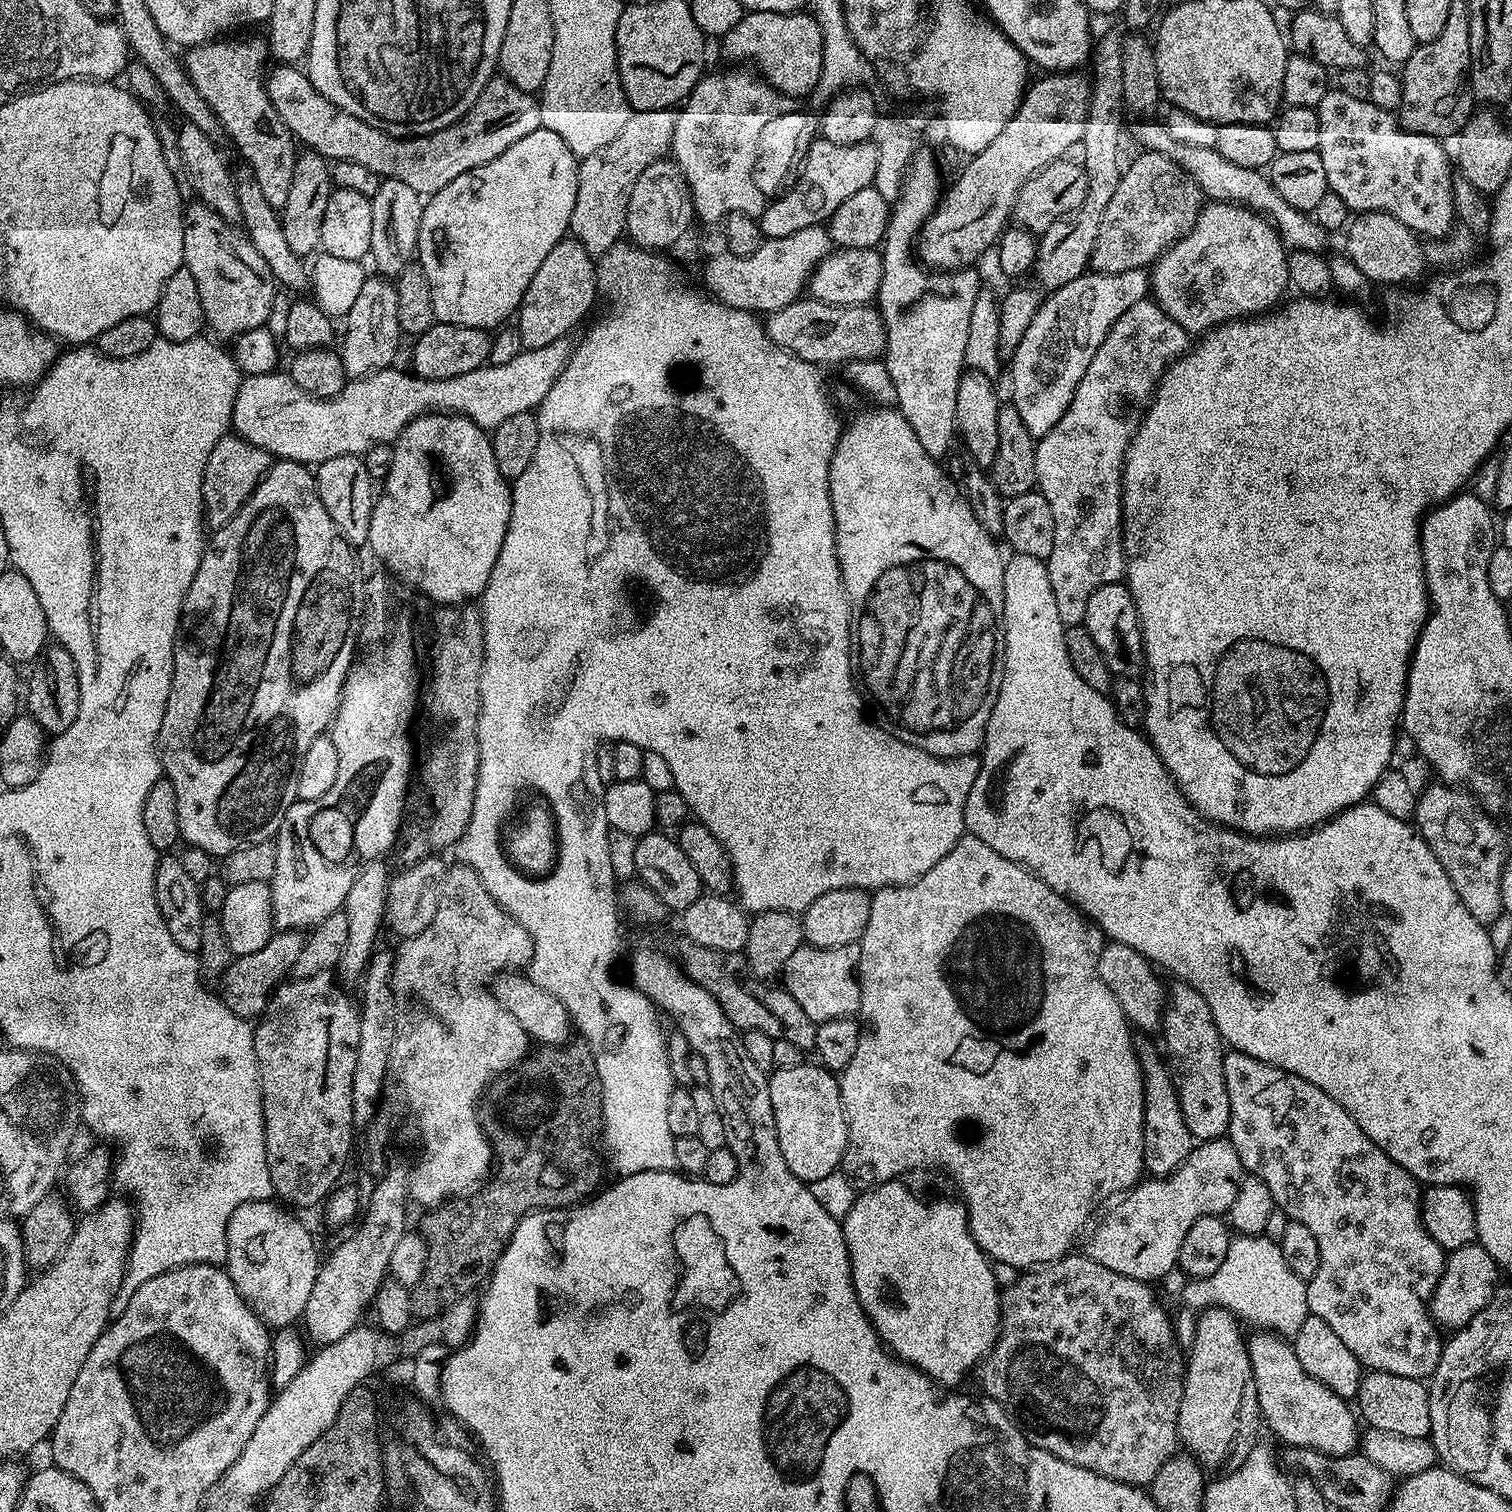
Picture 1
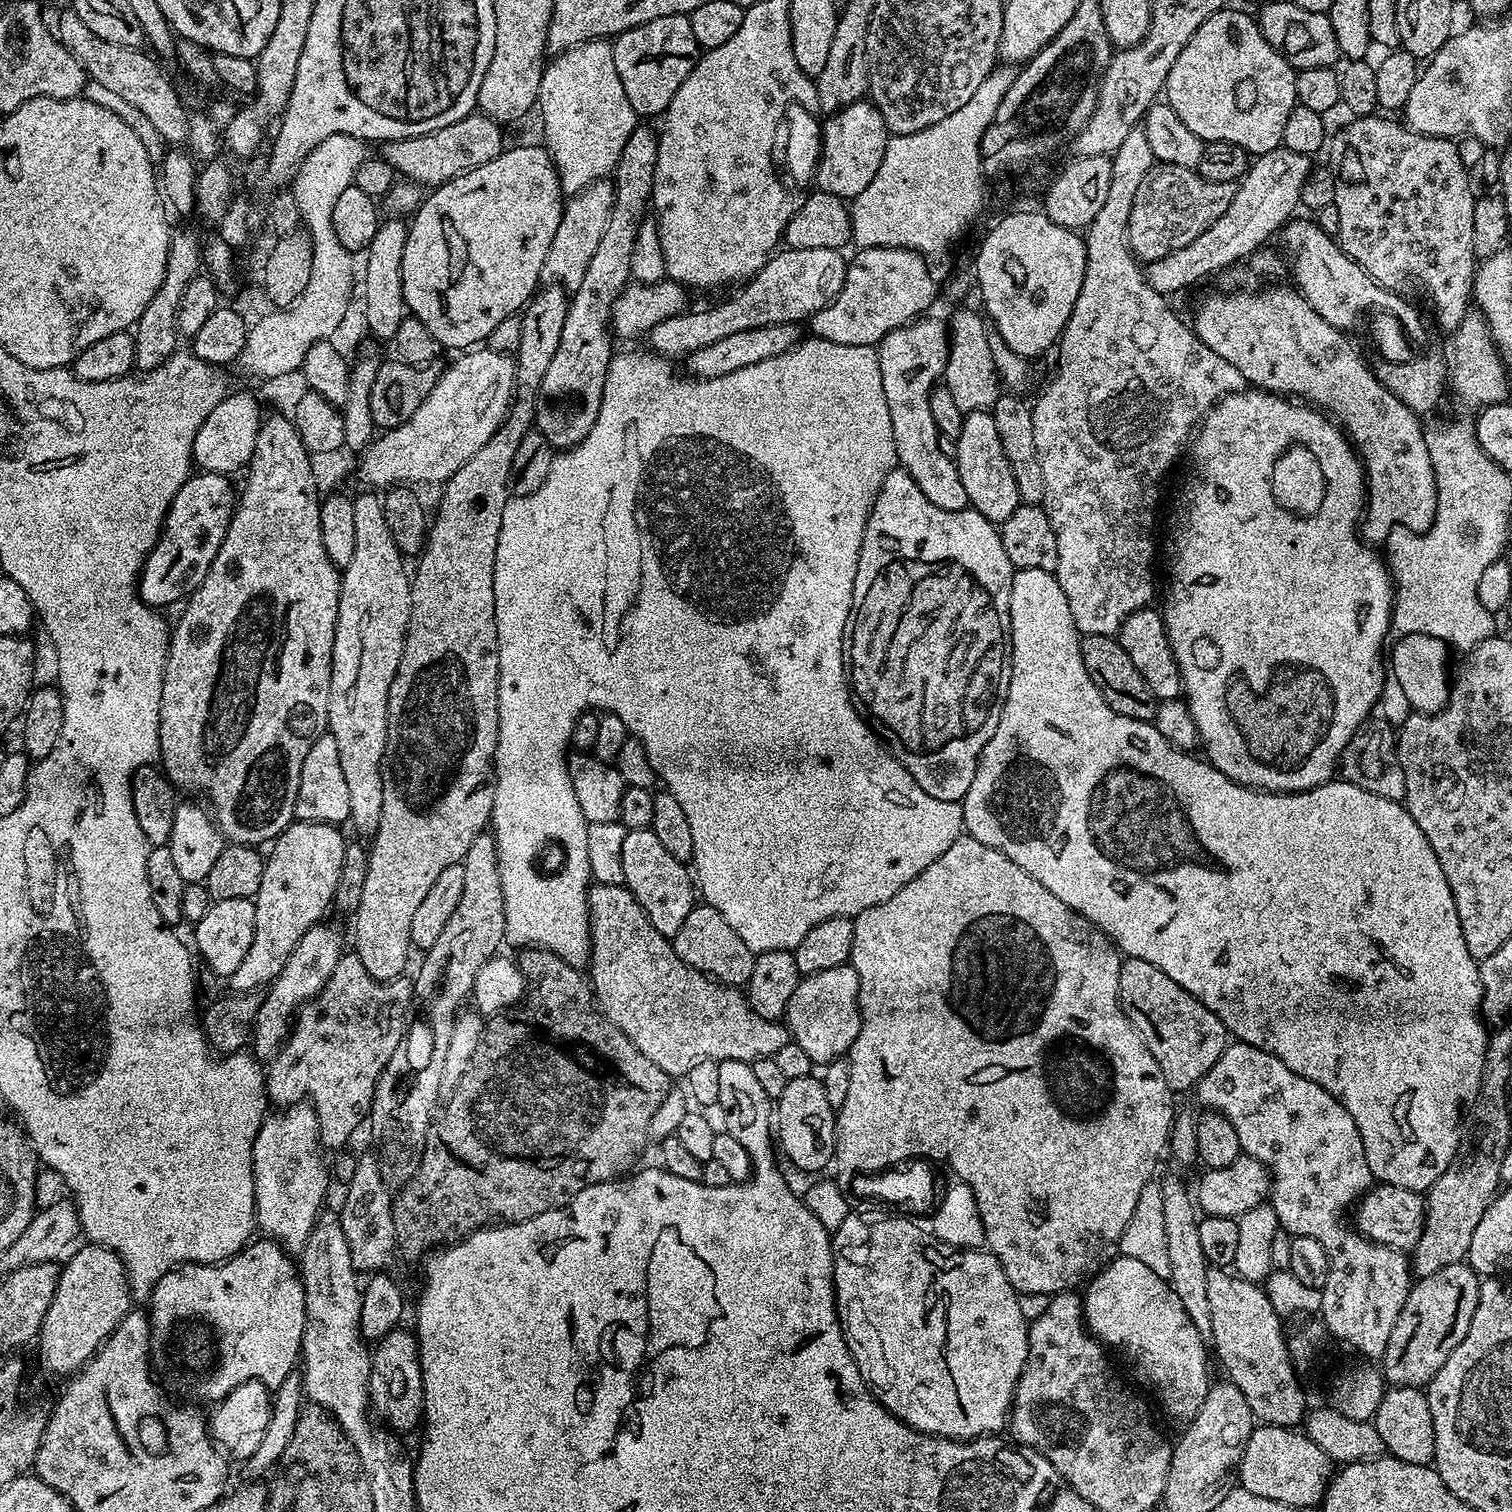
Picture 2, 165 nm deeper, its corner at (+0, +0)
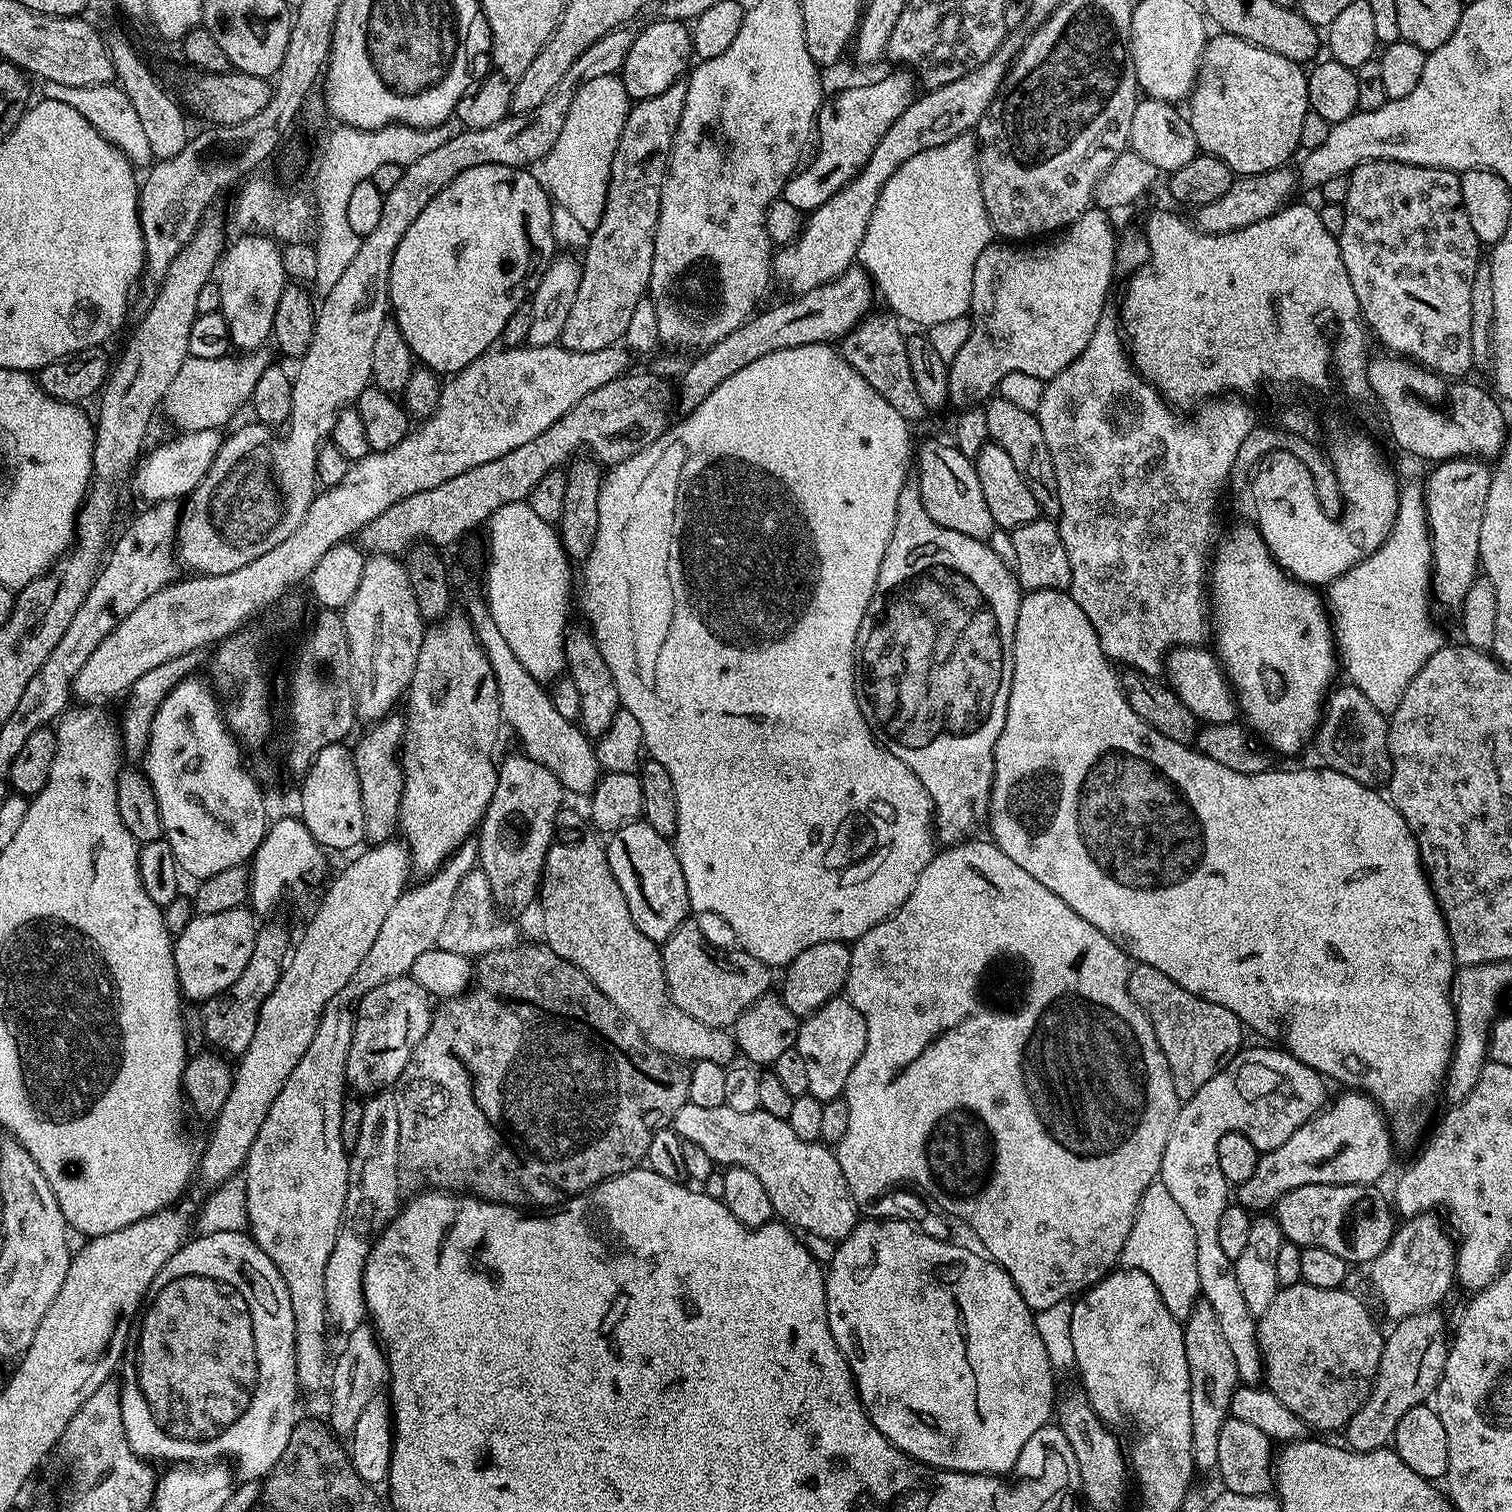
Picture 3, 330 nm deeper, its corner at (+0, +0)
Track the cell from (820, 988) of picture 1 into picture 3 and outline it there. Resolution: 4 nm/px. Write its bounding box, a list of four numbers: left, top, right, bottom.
[795,998,868,1102]

